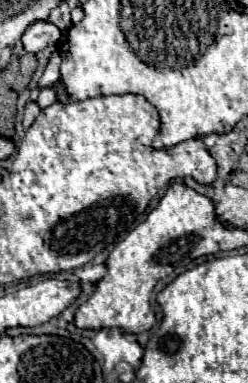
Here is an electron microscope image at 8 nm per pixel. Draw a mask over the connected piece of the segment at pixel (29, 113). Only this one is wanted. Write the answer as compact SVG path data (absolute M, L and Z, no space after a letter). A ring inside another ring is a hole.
M28 101L26 109L24 109L24 121L22 121L24 129L28 129L32 125L32 121L38 117L38 113L40 113L40 105L36 101Z

